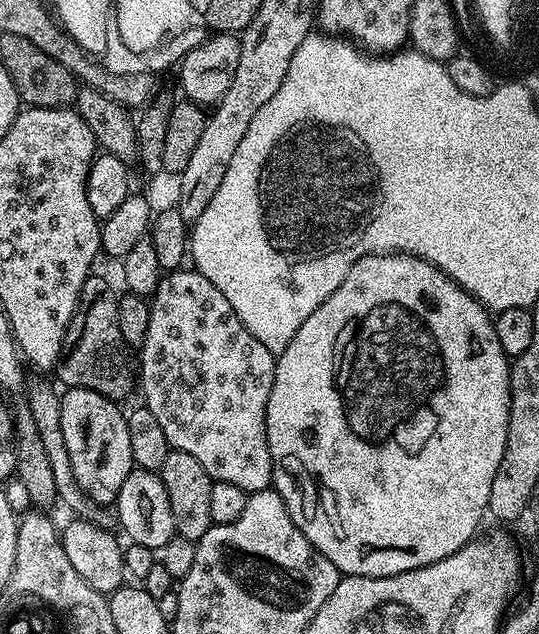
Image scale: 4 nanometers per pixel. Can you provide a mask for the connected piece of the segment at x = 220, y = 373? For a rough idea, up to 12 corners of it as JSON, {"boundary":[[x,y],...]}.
{"boundary":[[197,270],[166,272],[142,402],[214,482],[272,486],[277,357]]}

